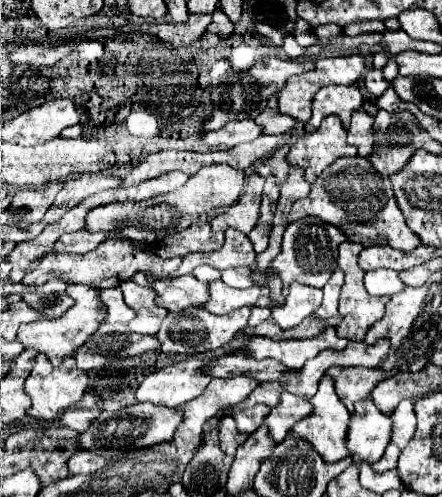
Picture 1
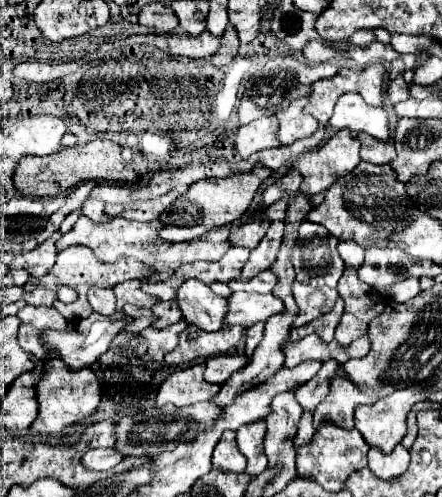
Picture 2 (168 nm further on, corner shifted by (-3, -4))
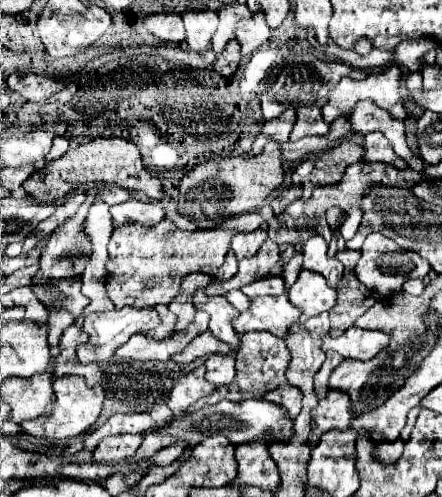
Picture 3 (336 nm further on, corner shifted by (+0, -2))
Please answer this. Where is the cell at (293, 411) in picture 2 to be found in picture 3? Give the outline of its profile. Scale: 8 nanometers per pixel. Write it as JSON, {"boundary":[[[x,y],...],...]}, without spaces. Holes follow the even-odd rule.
{"boundary":[[[284,384],[282,388],[276,388],[274,392],[268,392],[264,398],[270,400],[270,402],[286,406],[292,418],[296,418],[298,412],[302,410],[302,392],[300,392],[300,388],[296,388],[292,384]]]}

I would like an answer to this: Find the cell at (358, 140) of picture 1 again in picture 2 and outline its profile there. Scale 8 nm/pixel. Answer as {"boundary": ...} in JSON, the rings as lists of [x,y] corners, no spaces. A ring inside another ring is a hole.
{"boundary":[[[373,140],[373,142],[361,144],[361,158],[371,164],[389,164],[389,160],[393,160],[393,154],[395,150],[393,150],[393,144],[389,142]]]}

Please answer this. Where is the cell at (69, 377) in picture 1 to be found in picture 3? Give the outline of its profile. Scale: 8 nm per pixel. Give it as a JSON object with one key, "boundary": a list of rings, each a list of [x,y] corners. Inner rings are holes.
{"boundary":[[[64,376],[54,380],[54,412],[50,418],[32,420],[26,424],[20,424],[26,434],[34,438],[46,438],[46,440],[64,440],[74,438],[82,432],[86,432],[100,416],[104,402],[104,388],[100,384],[88,386],[82,376]]]}

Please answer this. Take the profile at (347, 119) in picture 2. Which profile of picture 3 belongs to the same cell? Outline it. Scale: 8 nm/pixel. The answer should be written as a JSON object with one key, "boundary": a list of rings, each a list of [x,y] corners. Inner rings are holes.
{"boundary":[[[370,100],[358,102],[354,112],[348,116],[348,120],[358,134],[366,134],[366,132],[374,132],[374,130],[382,132],[392,142],[394,152],[400,158],[404,158],[410,164],[410,168],[414,168],[418,172],[424,172],[424,162],[408,148],[404,120],[394,118],[388,110],[376,106]]]}

